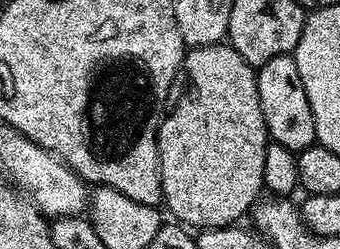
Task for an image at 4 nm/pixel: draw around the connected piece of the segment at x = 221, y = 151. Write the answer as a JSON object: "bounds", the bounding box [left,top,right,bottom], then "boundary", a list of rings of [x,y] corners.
{"bounds":[158,43,268,230],"boundary":[[[229,43],[205,45],[199,49],[190,49],[184,58],[184,81],[186,94],[178,101],[178,106],[161,118],[158,126],[158,154],[160,155],[160,175],[162,176],[162,199],[165,208],[170,208],[171,218],[177,219],[183,226],[195,225],[195,230],[225,229],[228,225],[241,222],[241,217],[255,208],[256,202],[264,193],[264,151],[268,144],[268,134],[264,123],[264,111],[260,107],[258,94],[258,74],[255,66],[250,65]]]}

